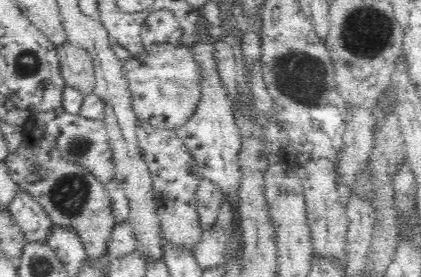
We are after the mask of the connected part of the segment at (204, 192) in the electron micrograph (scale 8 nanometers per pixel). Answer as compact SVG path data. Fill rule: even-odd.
M200 178L196 192L197 213L199 214L199 223L203 231L212 229L217 223L218 213L223 201L223 193L218 185L206 178Z

